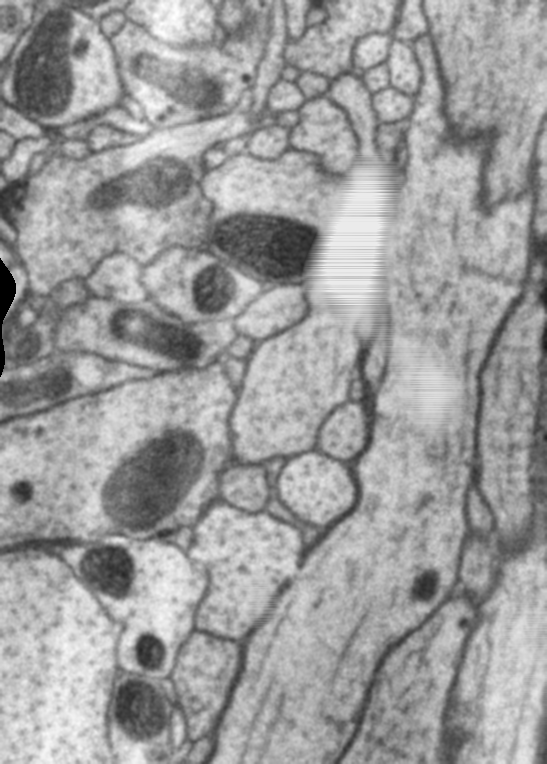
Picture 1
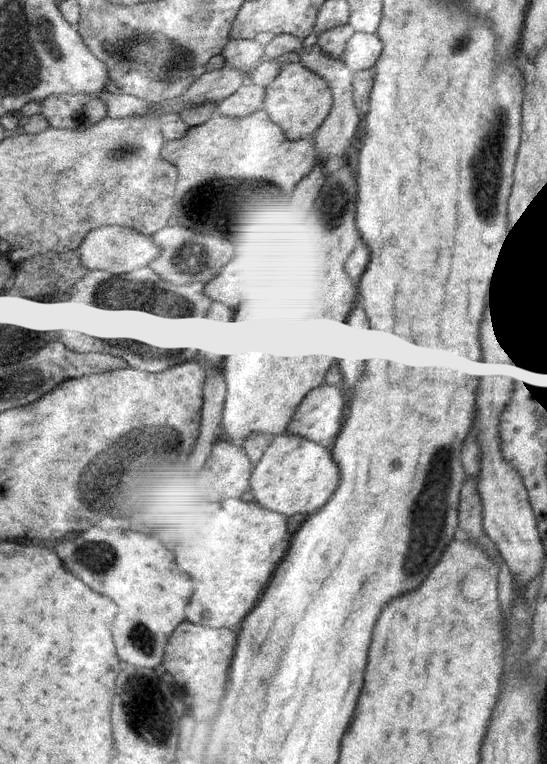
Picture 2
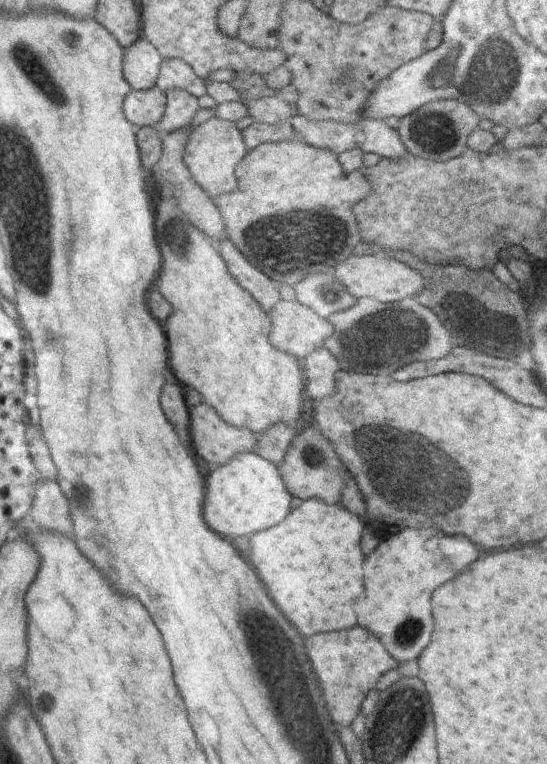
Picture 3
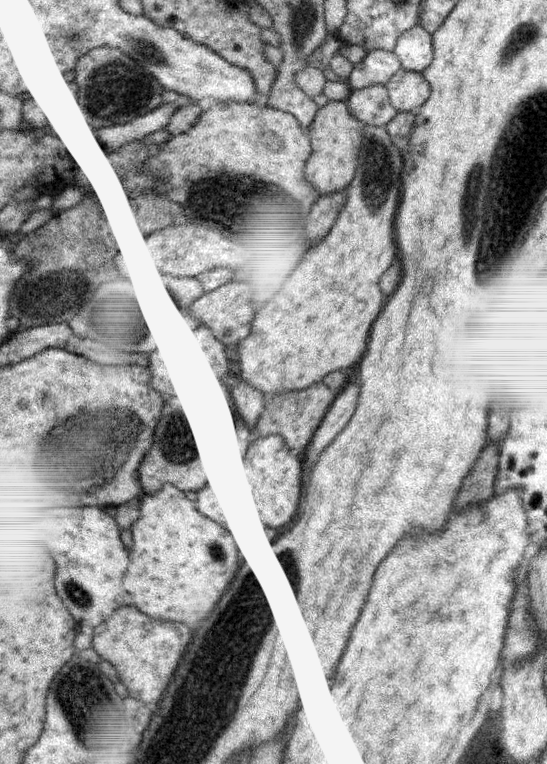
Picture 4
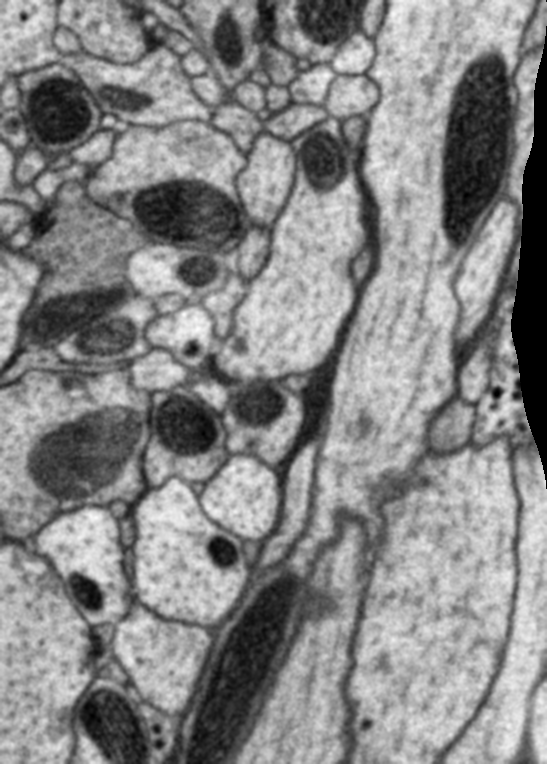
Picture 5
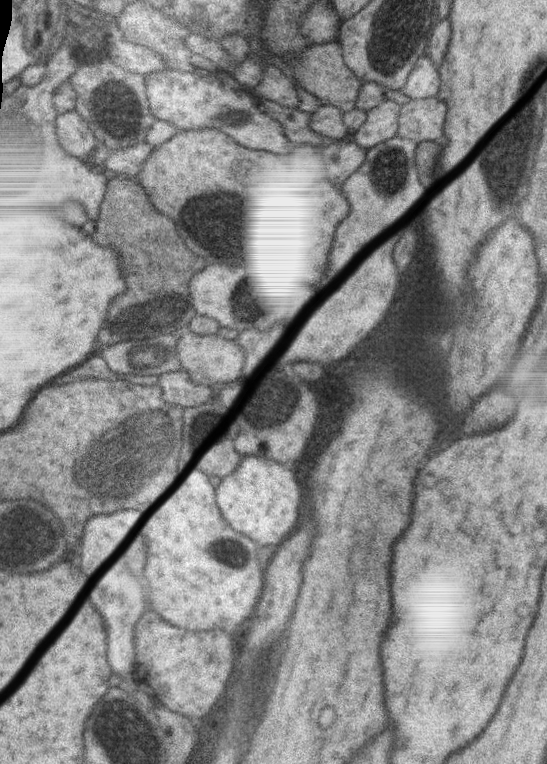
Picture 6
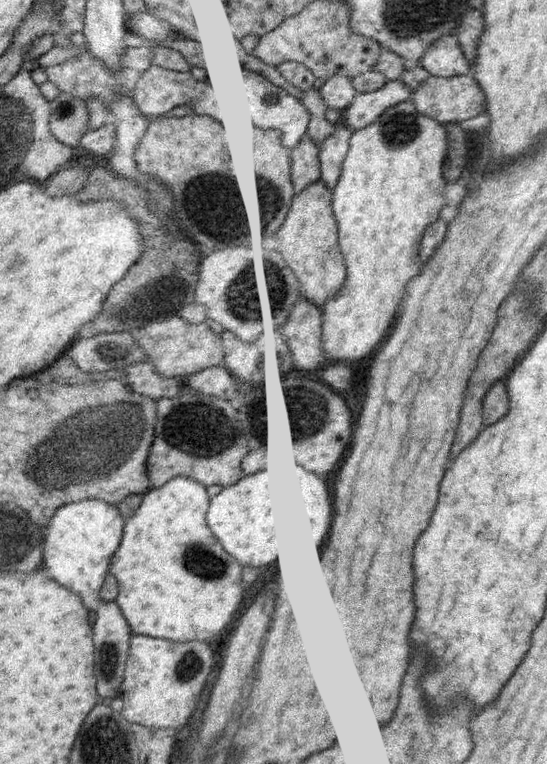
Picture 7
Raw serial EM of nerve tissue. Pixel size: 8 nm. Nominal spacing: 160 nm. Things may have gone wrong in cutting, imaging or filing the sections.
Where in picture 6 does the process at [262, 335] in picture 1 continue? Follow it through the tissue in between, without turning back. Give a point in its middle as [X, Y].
[215, 361]

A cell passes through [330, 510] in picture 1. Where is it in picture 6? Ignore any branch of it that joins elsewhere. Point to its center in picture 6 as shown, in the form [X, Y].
[262, 500]

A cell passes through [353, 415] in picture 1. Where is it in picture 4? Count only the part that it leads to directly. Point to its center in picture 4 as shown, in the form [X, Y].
[298, 416]

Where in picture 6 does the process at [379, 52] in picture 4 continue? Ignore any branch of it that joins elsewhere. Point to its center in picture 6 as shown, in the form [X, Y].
[382, 123]

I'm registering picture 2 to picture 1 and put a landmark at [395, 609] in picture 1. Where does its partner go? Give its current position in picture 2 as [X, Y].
[388, 582]

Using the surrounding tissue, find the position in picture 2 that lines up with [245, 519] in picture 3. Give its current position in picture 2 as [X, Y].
[287, 503]

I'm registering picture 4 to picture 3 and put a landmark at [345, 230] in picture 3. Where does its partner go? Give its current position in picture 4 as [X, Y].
[205, 199]

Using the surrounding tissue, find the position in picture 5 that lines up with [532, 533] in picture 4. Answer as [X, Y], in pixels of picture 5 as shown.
[514, 503]

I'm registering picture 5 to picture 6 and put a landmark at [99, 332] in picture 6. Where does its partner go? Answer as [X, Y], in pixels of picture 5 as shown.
[49, 322]

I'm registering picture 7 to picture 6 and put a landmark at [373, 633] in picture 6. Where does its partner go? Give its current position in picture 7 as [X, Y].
[392, 635]

